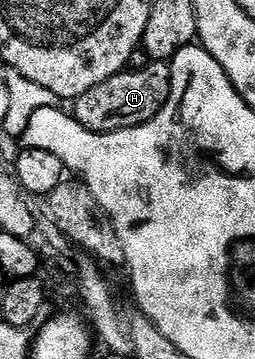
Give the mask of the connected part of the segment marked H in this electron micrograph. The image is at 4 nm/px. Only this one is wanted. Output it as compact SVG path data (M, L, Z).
M151 60L144 68L132 67L118 72L105 82L85 90L73 101L73 115L90 132L120 132L149 122L165 106L171 93L171 66L162 60Z

